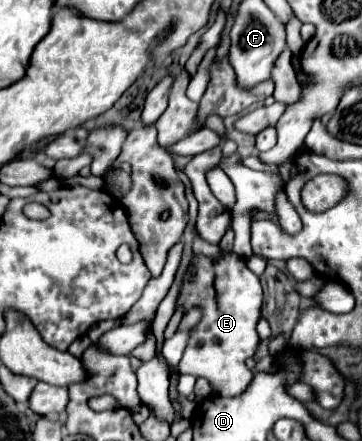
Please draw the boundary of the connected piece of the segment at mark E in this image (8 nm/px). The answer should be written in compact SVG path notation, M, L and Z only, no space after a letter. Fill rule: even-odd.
M223 253L215 261L205 255L193 255L191 265L195 265L197 275L191 279L187 271L177 305L183 305L185 311L193 305L201 307L203 319L191 333L189 345L179 361L179 373L205 377L211 387L219 389L219 395L237 397L239 393L245 393L249 381L253 381L253 371L247 369L245 359L255 357L261 343L255 329L261 319L261 283L235 253Z

